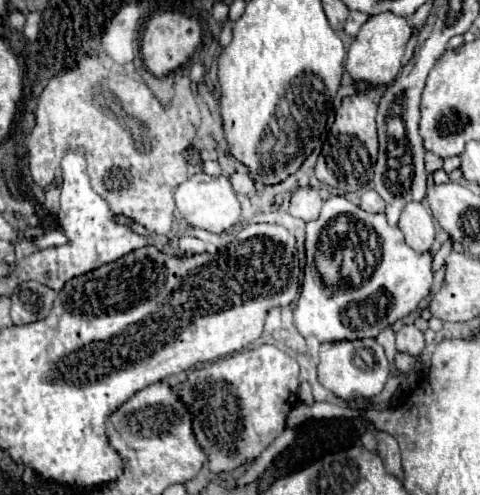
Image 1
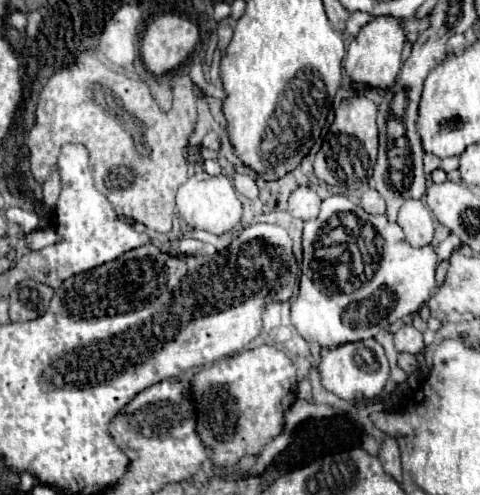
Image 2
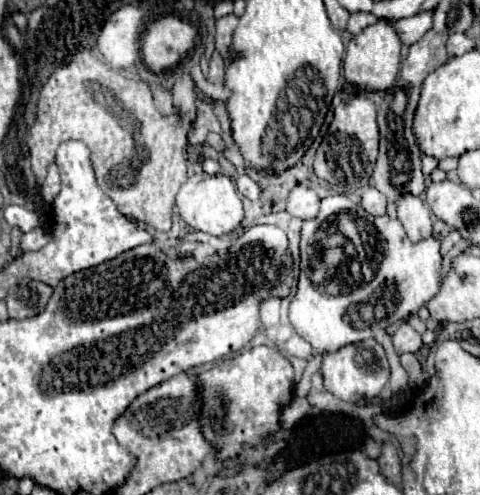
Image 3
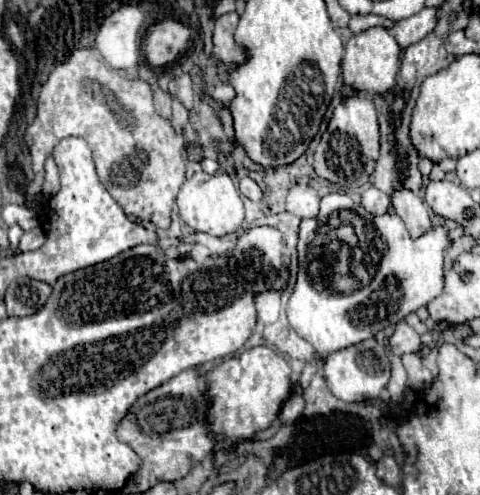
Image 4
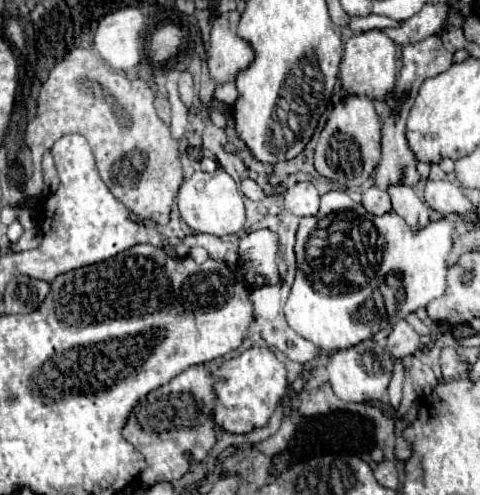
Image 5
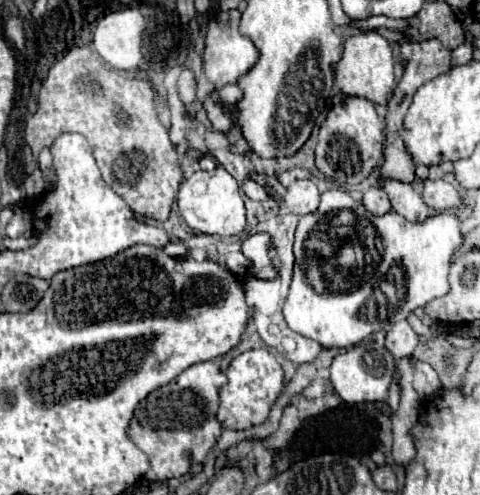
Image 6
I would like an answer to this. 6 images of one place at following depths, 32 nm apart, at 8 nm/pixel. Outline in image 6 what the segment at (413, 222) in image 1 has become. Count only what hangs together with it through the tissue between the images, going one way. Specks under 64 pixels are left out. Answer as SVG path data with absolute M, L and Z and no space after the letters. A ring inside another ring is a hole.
M386 178L378 188L388 194L392 208L406 220L424 220L424 216L428 216L428 206L412 184Z

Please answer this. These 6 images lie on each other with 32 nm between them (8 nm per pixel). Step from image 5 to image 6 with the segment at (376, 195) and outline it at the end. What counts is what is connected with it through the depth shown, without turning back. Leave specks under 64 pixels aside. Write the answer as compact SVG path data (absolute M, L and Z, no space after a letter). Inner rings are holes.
M372 186L370 190L364 192L362 204L374 216L382 216L382 214L386 214L386 212L392 210L388 196L384 196L384 192L380 192L380 188L376 188L376 186Z

